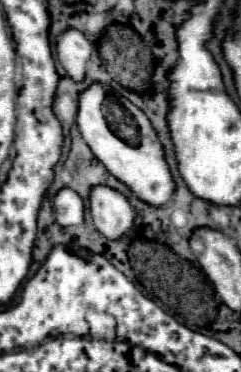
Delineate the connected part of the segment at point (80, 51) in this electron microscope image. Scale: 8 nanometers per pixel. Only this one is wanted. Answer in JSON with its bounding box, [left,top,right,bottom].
[56,28,94,80]

